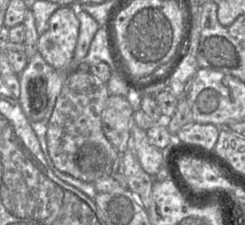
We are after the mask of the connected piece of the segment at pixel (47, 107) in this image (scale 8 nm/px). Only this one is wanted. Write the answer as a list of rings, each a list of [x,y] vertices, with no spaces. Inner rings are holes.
[[[37,52],[29,58],[25,69],[18,74],[19,103],[40,141],[45,156],[47,121],[69,73],[54,69]]]

